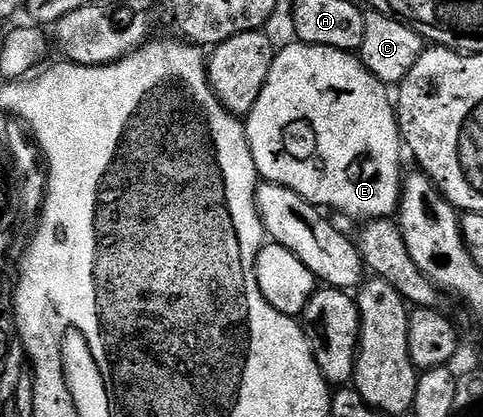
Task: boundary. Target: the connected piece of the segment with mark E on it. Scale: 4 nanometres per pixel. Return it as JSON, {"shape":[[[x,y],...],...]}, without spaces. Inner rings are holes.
{"shape":[[[291,41],[288,47],[280,46],[275,53],[275,60],[269,69],[269,77],[261,89],[261,97],[253,105],[251,112],[245,117],[247,129],[247,144],[251,150],[251,162],[254,170],[259,170],[259,179],[268,183],[276,183],[285,189],[293,189],[306,203],[312,203],[315,207],[326,209],[328,212],[340,211],[351,219],[368,221],[372,219],[385,219],[394,216],[398,212],[401,202],[401,192],[405,171],[399,168],[399,147],[401,151],[401,136],[399,134],[399,120],[397,107],[393,102],[393,95],[389,92],[388,84],[382,83],[373,72],[364,65],[358,54],[349,51],[338,51],[332,47],[321,45],[309,45]]]}

